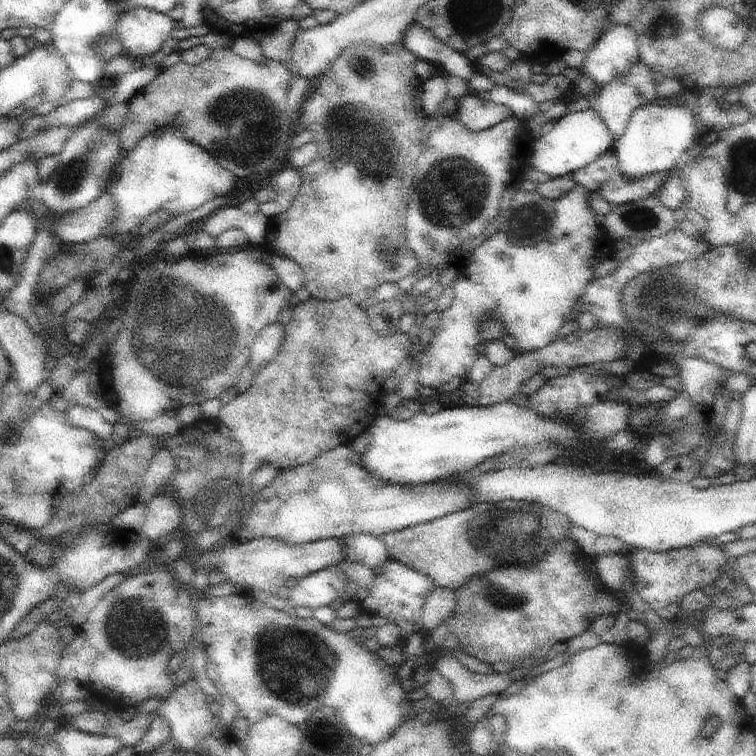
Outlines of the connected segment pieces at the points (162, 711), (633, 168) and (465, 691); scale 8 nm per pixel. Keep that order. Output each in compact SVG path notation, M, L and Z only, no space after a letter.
M191 678L187 680L183 686L175 688L165 702L161 702L159 710L159 716L167 718L169 722L169 728L171 728L171 740L175 742L175 746L181 750L181 752L197 752L195 748L199 746L199 742L209 736L209 734L221 734L221 722L219 718L213 716L209 704L205 702L205 692L197 686L197 682Z
M653 100L651 104L641 106L633 112L627 130L623 136L613 144L619 168L623 176L629 180L637 180L641 176L649 176L653 172L669 172L677 160L699 142L703 128L699 126L699 116L695 116L687 106L669 106L667 102Z
M447 650L441 654L441 660L433 664L433 668L451 684L457 704L463 704L463 702L471 704L477 698L483 698L487 694L499 694L509 684L513 684L509 682L507 674L491 672L485 676L485 674L469 672L453 656L449 656Z

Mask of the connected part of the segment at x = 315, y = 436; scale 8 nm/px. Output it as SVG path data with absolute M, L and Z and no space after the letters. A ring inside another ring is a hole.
M349 296L345 298L339 298L337 302L323 302L323 300L317 300L317 298L307 298L305 302L293 302L293 318L291 322L285 326L285 338L283 338L283 344L281 344L281 350L277 352L275 360L265 366L265 370L261 370L253 380L251 380L251 386L245 394L237 394L231 402L227 404L221 404L219 408L219 416L215 418L215 424L221 432L225 434L231 434L231 438L235 438L243 450L241 458L241 498L249 496L251 494L251 482L253 482L253 476L255 472L259 470L259 466L263 464L273 464L279 472L281 470L291 470L291 468L297 468L297 466L303 466L303 464L309 464L313 462L315 458L319 458L321 454L341 446L341 444L351 444L355 438L359 438L363 432L367 432L371 428L371 422L373 418L377 416L377 408L381 404L379 396L381 396L381 390L383 390L383 384L387 378L391 378L395 374L395 370L399 368L399 364L403 360L407 360L411 356L411 340L405 332L395 332L387 338L381 338L373 332L371 324L369 324L369 316L365 314L365 310L361 310L357 306L357 302L353 302Z

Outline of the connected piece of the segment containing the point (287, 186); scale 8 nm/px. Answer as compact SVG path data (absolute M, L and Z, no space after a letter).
M283 170L279 174L273 176L273 184L271 184L275 190L277 190L277 196L267 202L267 204L261 204L259 206L259 212L269 220L269 218L275 218L277 214L285 212L291 208L293 204L293 198L297 196L299 188L301 188L301 176L297 170Z

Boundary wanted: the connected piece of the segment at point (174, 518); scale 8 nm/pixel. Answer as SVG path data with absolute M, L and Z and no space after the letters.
M157 494L147 504L145 522L139 530L149 540L161 540L163 536L175 532L183 524L183 512L179 502L171 494Z

